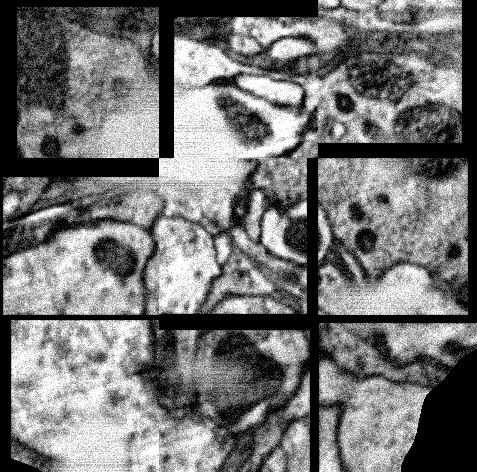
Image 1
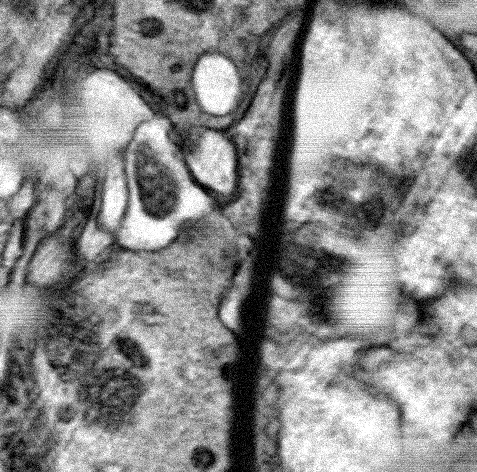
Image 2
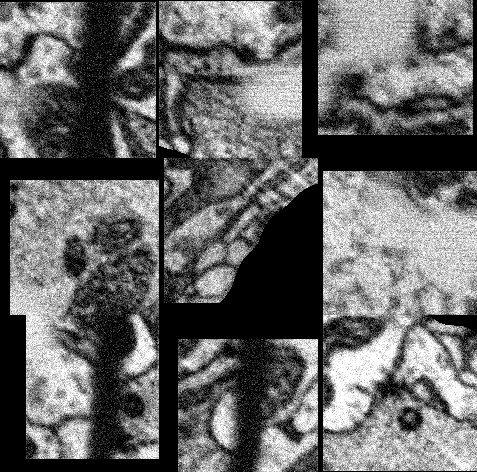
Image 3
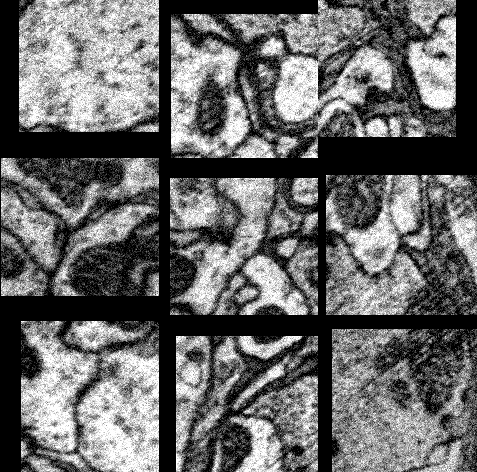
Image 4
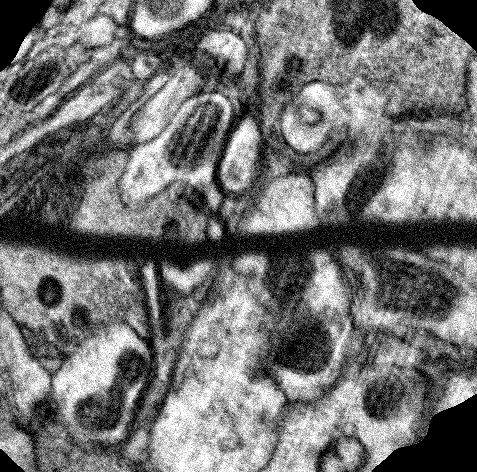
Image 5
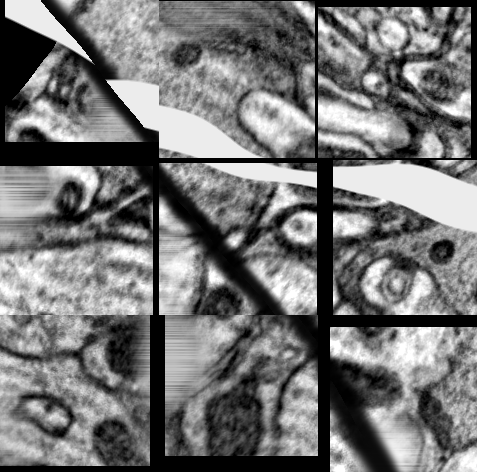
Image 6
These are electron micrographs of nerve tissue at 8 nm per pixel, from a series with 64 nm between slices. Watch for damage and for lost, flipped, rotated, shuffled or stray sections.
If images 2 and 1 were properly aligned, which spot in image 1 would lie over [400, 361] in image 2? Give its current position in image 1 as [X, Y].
[289, 462]

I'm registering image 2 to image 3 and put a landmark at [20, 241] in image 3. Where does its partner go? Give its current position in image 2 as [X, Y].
[191, 332]

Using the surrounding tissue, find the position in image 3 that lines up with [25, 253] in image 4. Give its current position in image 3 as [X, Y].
[453, 54]

